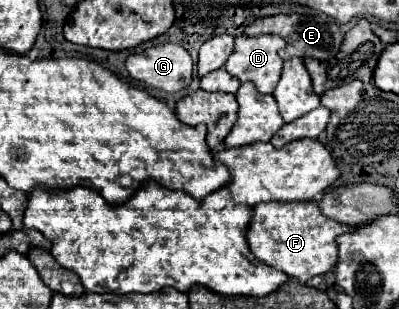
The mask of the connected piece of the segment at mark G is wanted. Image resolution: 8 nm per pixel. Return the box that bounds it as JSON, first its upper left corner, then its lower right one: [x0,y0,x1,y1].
[125,44,193,94]

